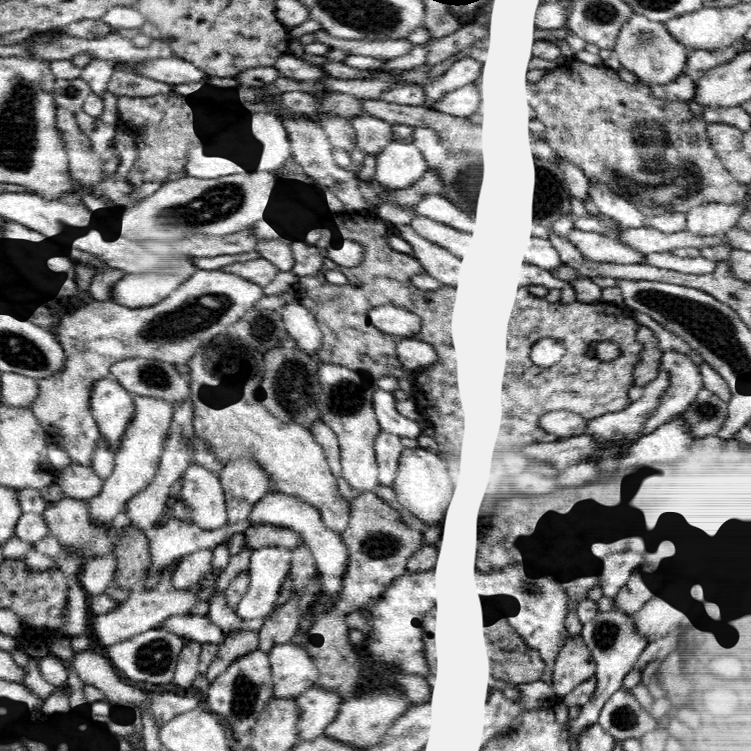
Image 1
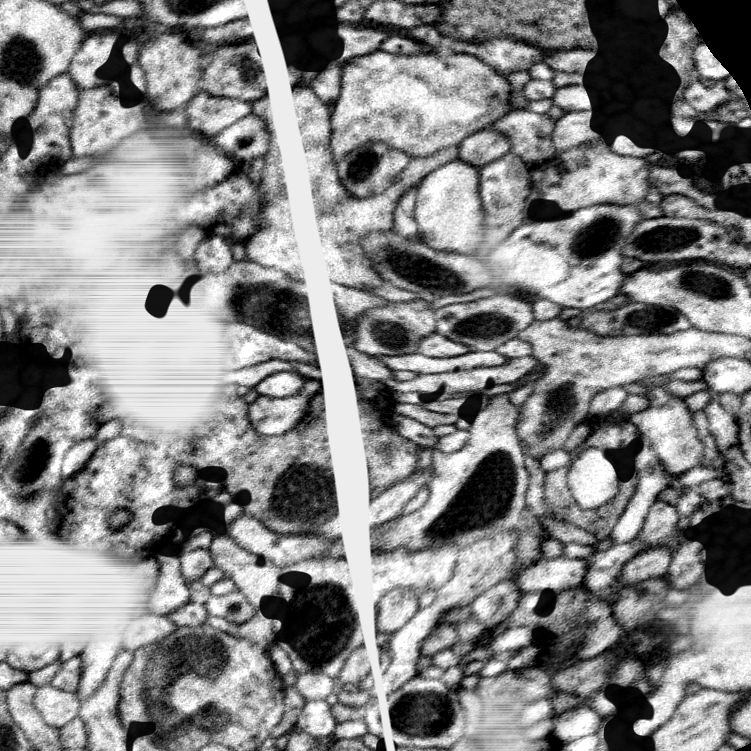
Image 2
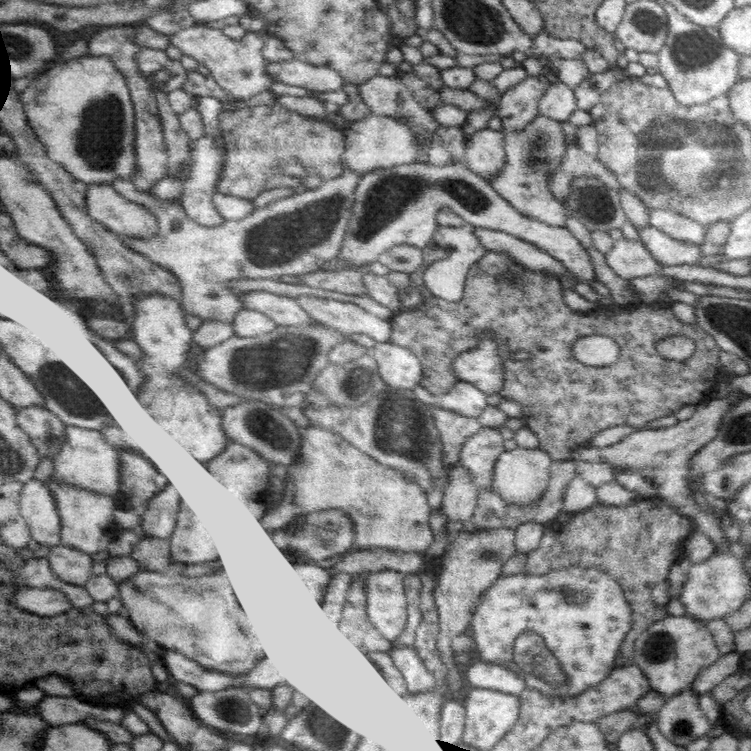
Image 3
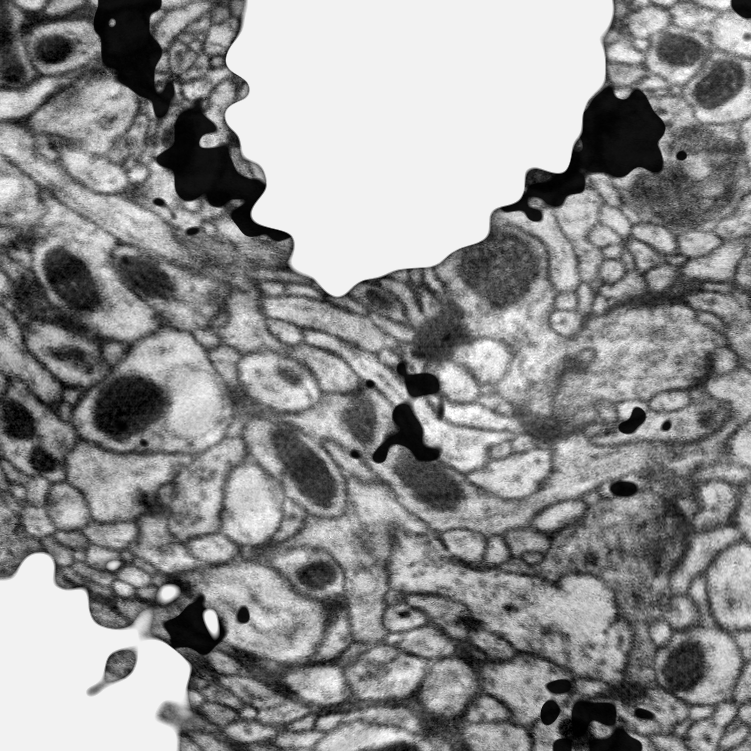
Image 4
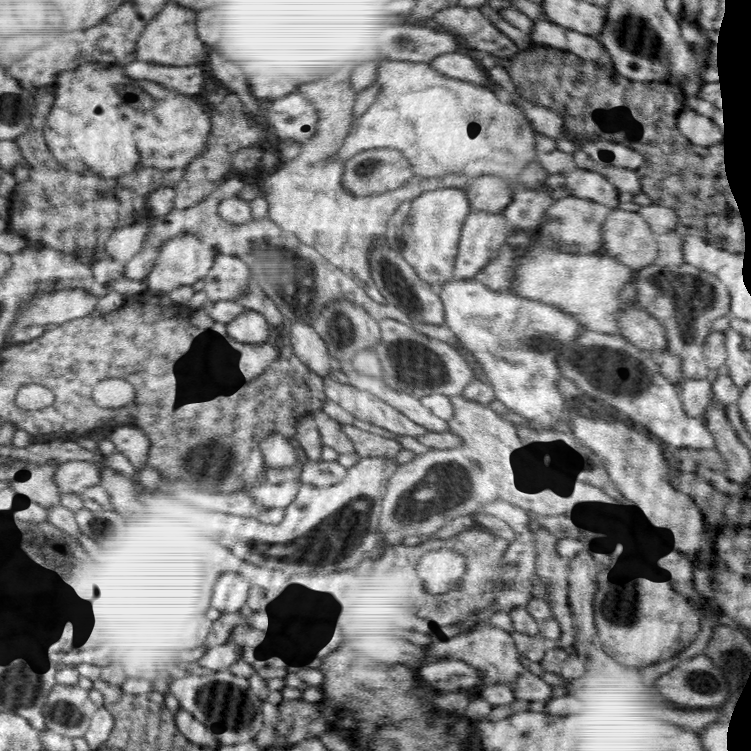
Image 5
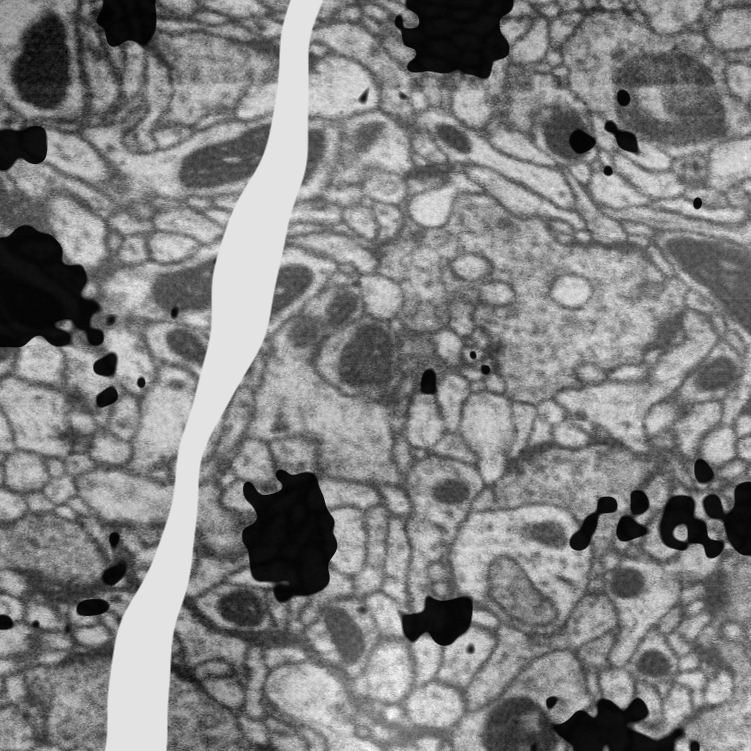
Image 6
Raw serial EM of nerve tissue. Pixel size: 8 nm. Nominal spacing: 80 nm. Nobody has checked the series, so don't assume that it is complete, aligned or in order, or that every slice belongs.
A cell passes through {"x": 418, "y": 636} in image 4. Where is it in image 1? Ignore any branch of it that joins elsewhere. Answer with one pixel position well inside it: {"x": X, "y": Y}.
{"x": 293, "y": 673}

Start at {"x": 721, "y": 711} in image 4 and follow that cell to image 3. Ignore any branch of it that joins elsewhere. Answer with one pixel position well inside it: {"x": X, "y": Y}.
{"x": 681, "y": 720}

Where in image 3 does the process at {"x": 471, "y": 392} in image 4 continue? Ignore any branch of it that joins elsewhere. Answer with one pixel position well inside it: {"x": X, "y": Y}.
{"x": 464, "y": 398}

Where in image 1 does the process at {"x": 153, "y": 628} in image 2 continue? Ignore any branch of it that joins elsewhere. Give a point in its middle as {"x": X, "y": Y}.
{"x": 623, "y": 212}

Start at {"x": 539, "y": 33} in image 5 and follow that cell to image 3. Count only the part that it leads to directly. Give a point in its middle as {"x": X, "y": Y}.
{"x": 57, "y": 711}

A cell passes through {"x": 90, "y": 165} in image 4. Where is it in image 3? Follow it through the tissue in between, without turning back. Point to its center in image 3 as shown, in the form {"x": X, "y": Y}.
{"x": 109, "y": 207}

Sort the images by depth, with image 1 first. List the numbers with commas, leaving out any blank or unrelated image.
1, 6, 3, 5, 2, 4

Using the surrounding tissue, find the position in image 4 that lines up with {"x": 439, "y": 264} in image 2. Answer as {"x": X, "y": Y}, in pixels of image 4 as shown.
{"x": 275, "y": 454}

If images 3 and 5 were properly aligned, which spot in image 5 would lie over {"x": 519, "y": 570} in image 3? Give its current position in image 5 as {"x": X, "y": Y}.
{"x": 165, "y": 173}

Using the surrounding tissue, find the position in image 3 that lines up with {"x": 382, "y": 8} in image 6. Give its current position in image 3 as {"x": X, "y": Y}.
{"x": 414, "y": 61}

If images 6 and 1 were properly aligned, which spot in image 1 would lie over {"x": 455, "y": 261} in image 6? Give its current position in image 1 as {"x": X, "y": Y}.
{"x": 376, "y": 312}

